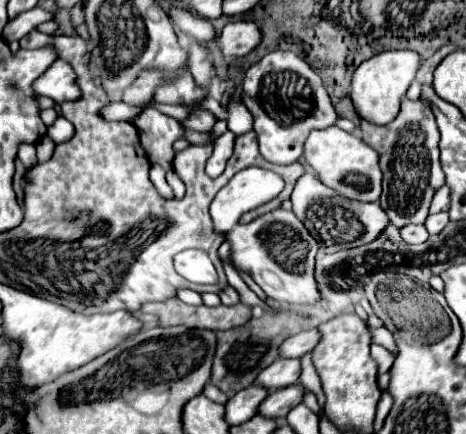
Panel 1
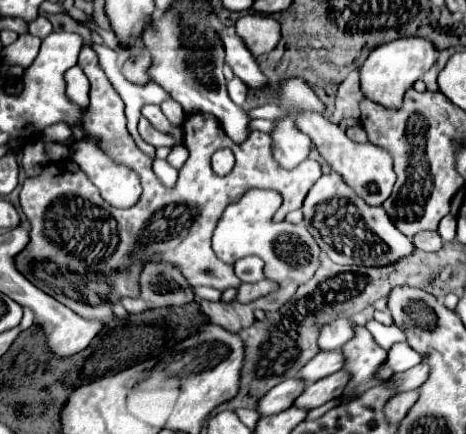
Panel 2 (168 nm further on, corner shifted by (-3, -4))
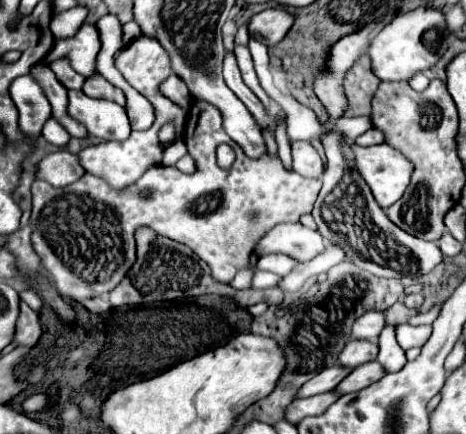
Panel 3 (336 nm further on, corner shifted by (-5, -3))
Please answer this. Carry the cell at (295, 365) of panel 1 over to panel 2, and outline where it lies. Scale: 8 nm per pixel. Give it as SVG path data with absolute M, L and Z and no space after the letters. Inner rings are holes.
M319 352L315 358L311 358L305 368L299 370L297 378L303 382L317 382L343 366L343 356L339 352Z

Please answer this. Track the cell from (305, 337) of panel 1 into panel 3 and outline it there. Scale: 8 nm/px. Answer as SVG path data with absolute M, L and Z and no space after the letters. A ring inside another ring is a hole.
M367 311L363 317L359 317L353 323L353 337L355 339L367 339L367 341L375 341L383 327L385 327L385 317L381 311Z

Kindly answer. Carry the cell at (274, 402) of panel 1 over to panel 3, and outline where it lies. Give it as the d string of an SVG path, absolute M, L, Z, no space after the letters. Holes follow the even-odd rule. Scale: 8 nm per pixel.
M371 361L371 363L365 363L365 365L359 365L355 371L351 371L351 375L347 379L343 379L335 391L341 391L341 393L353 393L353 391L359 391L359 389L365 389L367 385L373 385L375 381L379 381L379 377L385 375L385 369L381 367L379 361Z

